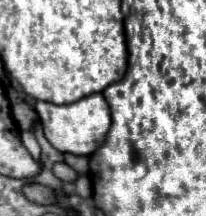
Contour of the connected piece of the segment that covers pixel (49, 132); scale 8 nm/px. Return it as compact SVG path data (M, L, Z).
M92 94L74 104L64 106L56 106L50 102L36 102L36 112L40 116L44 136L58 152L90 156L96 148L100 148L100 144L104 144L104 138L110 130L110 108L102 94Z

